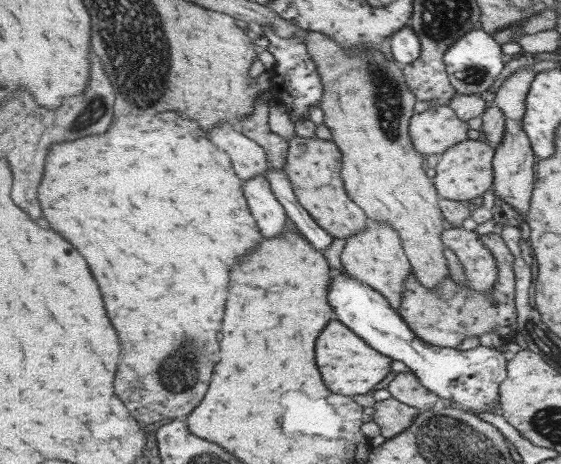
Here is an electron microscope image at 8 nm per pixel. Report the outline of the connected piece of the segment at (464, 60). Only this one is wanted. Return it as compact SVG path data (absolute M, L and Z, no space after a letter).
M476 29L466 33L454 42L444 55L444 62L453 87L457 93L465 95L480 94L487 91L493 85L493 81L497 81L499 75L505 71L505 61L501 59L503 59L501 45L497 43L495 37L492 37L484 29Z

